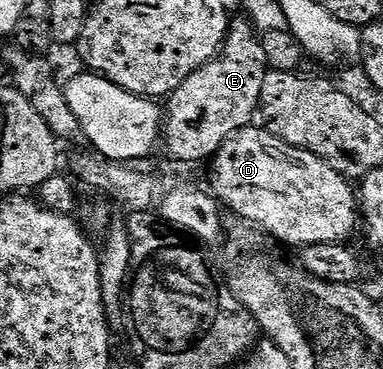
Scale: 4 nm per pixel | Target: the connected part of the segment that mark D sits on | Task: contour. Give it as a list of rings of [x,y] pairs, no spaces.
[[[265,127],[241,128],[235,136],[230,136],[224,146],[209,161],[210,185],[208,191],[223,209],[231,208],[239,221],[250,226],[263,228],[270,236],[275,236],[282,244],[295,244],[298,250],[313,244],[337,244],[349,241],[349,236],[360,228],[360,204],[356,192],[350,189],[351,181],[332,170],[316,154],[300,150]]]

